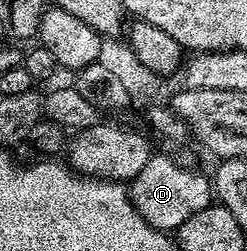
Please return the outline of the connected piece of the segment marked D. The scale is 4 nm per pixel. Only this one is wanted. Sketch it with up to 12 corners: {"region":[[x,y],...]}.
{"region":[[154,155],[130,182],[142,221],[174,231],[213,204],[214,185]]}

